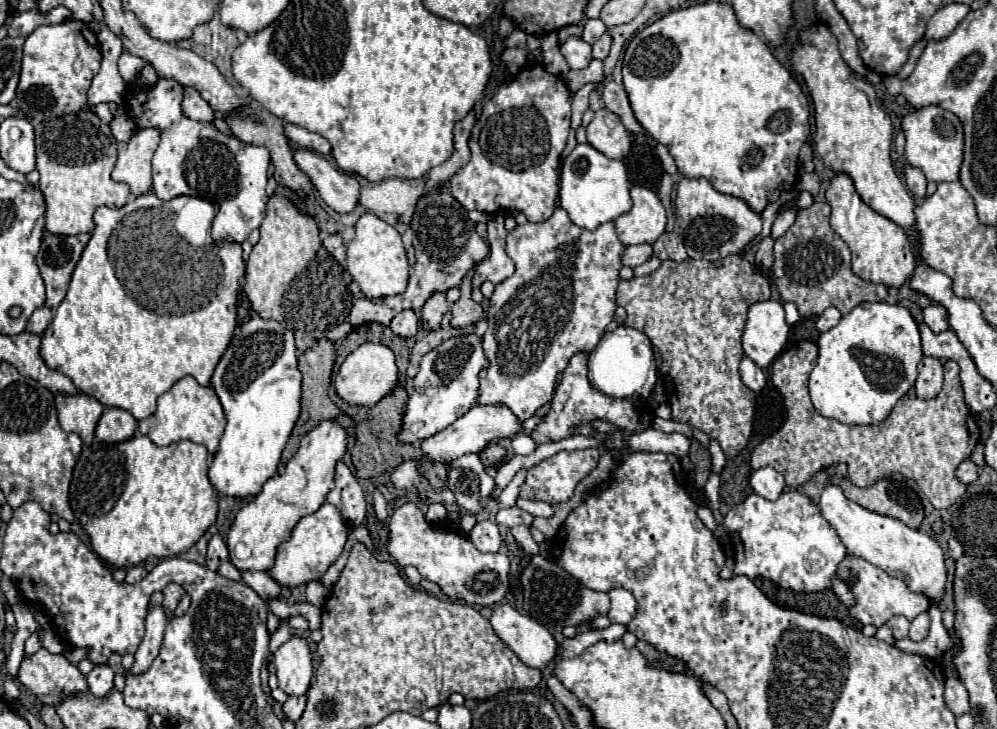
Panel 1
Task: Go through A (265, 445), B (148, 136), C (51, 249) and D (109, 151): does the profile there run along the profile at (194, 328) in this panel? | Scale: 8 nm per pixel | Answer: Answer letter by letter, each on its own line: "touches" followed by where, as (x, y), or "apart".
A: touches (222, 355)
B: touches (141, 195)
C: touches (73, 271)
D: touches (107, 207)

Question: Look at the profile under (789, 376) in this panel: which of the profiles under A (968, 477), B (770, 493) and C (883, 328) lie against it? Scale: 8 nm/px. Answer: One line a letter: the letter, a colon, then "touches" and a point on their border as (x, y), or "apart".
A: touches (955, 472)
B: touches (776, 470)
C: touches (836, 419)

